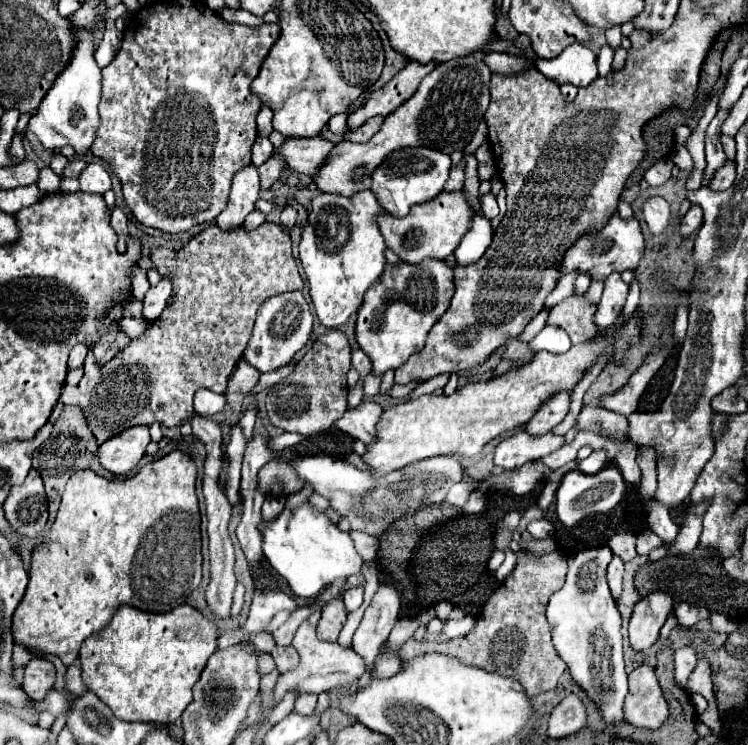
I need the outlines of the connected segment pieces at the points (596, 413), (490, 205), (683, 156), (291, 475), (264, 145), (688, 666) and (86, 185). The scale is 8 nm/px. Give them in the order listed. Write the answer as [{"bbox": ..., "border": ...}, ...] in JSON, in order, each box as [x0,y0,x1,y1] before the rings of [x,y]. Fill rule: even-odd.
[{"bbox":[576,406,628,442],"border":[[[584,406],[578,414],[576,422],[578,430],[590,430],[590,432],[612,432],[614,442],[628,442],[628,420],[622,414],[616,414],[606,408],[592,408]]]},{"bbox":[482,194,499,219],"border":[[[486,194],[482,198],[482,206],[484,206],[484,212],[486,212],[488,218],[494,219],[499,215],[498,202],[496,202],[496,198],[492,194]]]},{"bbox":[670,146,694,172],"border":[[[676,146],[674,154],[672,154],[670,158],[672,158],[672,162],[674,162],[678,168],[682,168],[682,170],[686,170],[686,172],[692,172],[694,162],[692,162],[692,158],[690,158],[690,154],[688,154],[688,150],[686,150],[684,146]]]},{"bbox":[258,462,304,496],"border":[[[270,462],[268,466],[262,466],[258,474],[258,486],[264,494],[288,496],[302,490],[304,480],[296,478],[296,470],[292,470],[288,462]]]},{"bbox":[252,137,273,167],"border":[[[257,137],[252,147],[252,164],[259,167],[272,156],[273,145],[268,137]]]},{"bbox":[674,646,696,690],"border":[[[684,646],[674,652],[674,660],[676,660],[676,682],[686,690],[686,680],[696,666],[696,652],[694,648]]]},{"bbox":[78,162,112,194],"border":[[[98,162],[88,164],[78,180],[80,180],[80,190],[82,192],[92,192],[92,194],[104,194],[106,190],[110,190],[110,184],[112,184],[110,174]]]}]

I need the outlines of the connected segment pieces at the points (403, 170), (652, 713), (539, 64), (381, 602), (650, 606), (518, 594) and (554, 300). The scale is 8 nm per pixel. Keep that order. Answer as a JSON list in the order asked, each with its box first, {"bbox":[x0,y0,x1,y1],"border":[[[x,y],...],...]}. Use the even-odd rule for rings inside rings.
[{"bbox":[370,148,452,218],"border":[[[428,148],[396,150],[380,164],[380,168],[376,168],[376,174],[372,174],[370,190],[376,194],[376,198],[386,208],[388,214],[404,218],[414,204],[428,202],[444,190],[450,166],[452,166],[450,156],[440,150],[428,150]]]},{"bbox":[624,666,668,728],"border":[[[638,666],[628,676],[630,690],[624,698],[624,720],[642,728],[660,728],[668,718],[668,704],[654,668]]]},{"bbox":[534,44,596,88],"border":[[[572,44],[554,60],[534,58],[538,72],[548,76],[548,80],[562,84],[574,84],[578,88],[588,86],[596,80],[596,56],[586,44]]]},{"bbox":[352,583,400,668],"border":[[[382,583],[376,590],[370,606],[364,612],[364,618],[354,632],[352,648],[356,654],[368,662],[368,668],[374,666],[380,644],[388,638],[390,630],[399,619],[400,596],[391,586]]]},{"bbox":[630,592,674,650],"border":[[[652,592],[644,596],[632,612],[630,618],[630,644],[634,650],[650,648],[658,636],[660,628],[664,626],[668,614],[674,610],[672,594]]]},{"bbox":[400,550,566,698],"border":[[[520,550],[516,552],[516,556],[518,562],[514,572],[490,596],[474,630],[468,636],[446,642],[416,642],[414,638],[410,638],[410,642],[400,648],[400,658],[410,660],[418,654],[442,652],[488,672],[498,672],[506,678],[516,678],[518,682],[522,682],[530,698],[540,692],[552,690],[558,684],[562,672],[566,670],[566,662],[556,654],[556,648],[552,644],[552,634],[546,620],[546,606],[550,596],[564,584],[566,558],[560,552],[552,552],[538,560],[532,560],[520,554]]]},{"bbox":[542,274,576,310],"border":[[[564,274],[564,276],[560,278],[560,282],[556,284],[554,292],[546,298],[542,310],[552,310],[554,304],[560,304],[564,298],[572,296],[572,292],[574,292],[574,282],[576,282],[576,274]]]}]

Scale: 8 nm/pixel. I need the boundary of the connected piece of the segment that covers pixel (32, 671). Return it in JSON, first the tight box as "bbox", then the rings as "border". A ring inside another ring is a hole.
{"bbox":[24,658,56,702],"border":[[[32,658],[24,668],[24,692],[34,702],[42,702],[48,692],[54,688],[56,682],[56,668],[50,660]]]}

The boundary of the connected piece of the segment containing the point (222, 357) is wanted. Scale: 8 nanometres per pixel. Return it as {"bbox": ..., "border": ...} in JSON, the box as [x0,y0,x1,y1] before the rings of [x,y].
{"bbox":[60,222,304,444],"border":[[[264,222],[256,230],[234,228],[228,232],[210,226],[178,250],[166,246],[152,248],[150,260],[162,280],[170,280],[174,286],[168,306],[140,338],[132,340],[108,364],[98,368],[98,378],[88,380],[86,372],[78,386],[66,384],[60,396],[62,404],[82,406],[98,444],[132,426],[150,426],[154,420],[168,428],[190,420],[194,416],[192,398],[196,390],[212,388],[212,392],[224,394],[224,380],[228,384],[228,374],[236,368],[236,362],[242,358],[250,340],[256,310],[278,292],[304,288],[292,256],[290,234],[276,222]]]}

